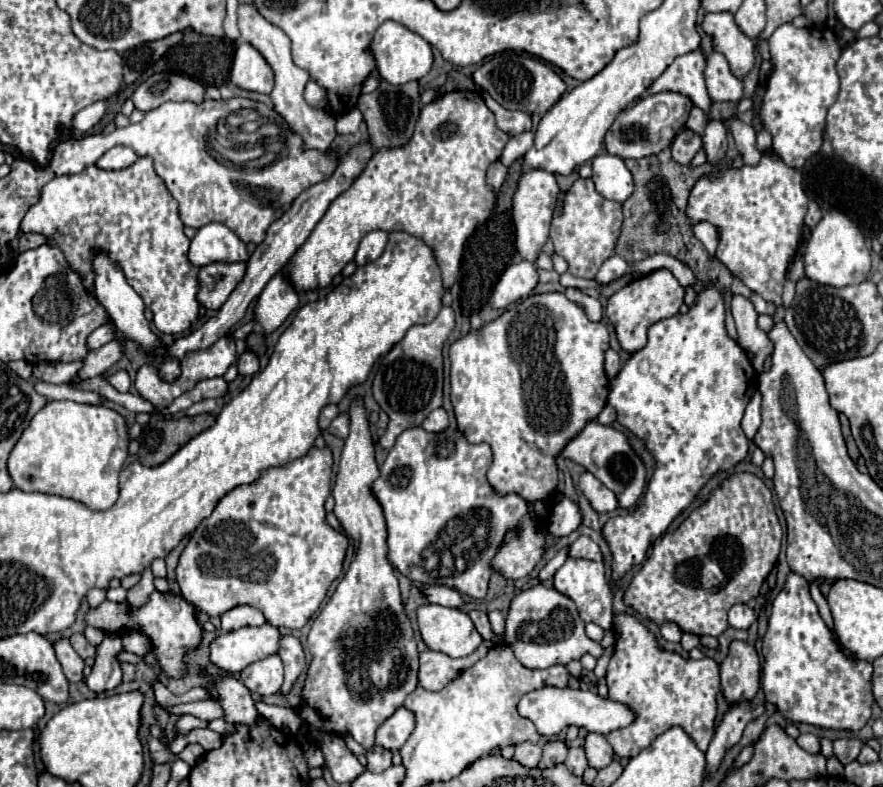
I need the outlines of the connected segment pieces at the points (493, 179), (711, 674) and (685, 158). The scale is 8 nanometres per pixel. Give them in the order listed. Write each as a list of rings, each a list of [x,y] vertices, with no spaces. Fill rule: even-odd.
[[[500,161],[490,165],[490,169],[488,169],[488,183],[494,187],[494,191],[500,189],[500,185],[506,179],[506,173],[508,173],[508,167],[504,167]]]
[[[614,613],[614,653],[606,669],[606,685],[612,701],[634,711],[636,719],[622,729],[610,731],[606,741],[618,759],[632,759],[670,727],[682,727],[698,747],[708,747],[714,737],[716,695],[720,693],[720,665],[714,659],[684,659],[666,651],[654,633],[628,613]]]
[[[688,129],[680,131],[672,143],[672,159],[680,165],[688,165],[692,157],[702,149],[702,137],[696,133],[690,133]]]

